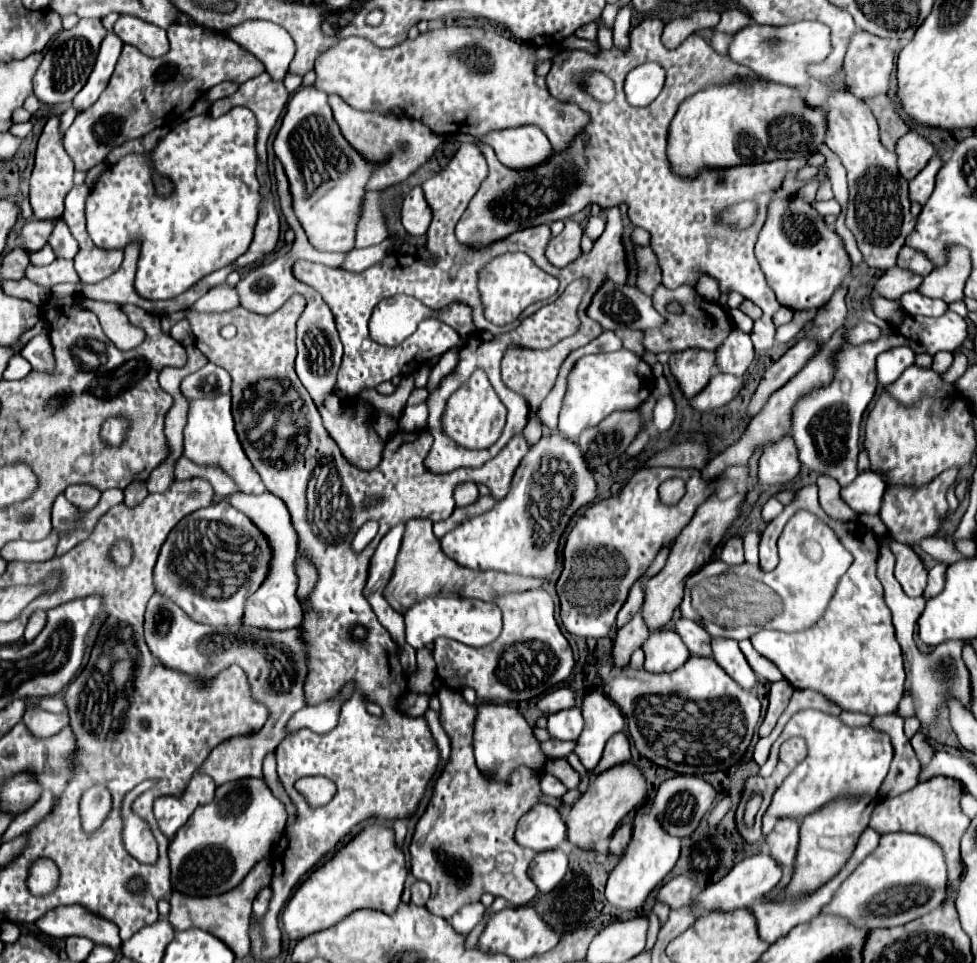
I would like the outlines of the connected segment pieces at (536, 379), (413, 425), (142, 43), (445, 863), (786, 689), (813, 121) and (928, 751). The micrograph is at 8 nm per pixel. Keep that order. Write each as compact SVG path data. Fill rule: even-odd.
M592 297L588 301L582 301L580 307L578 307L578 317L582 319L578 331L566 339L562 339L558 345L550 347L550 349L544 349L544 351L532 351L532 349L520 349L520 347L510 347L506 351L506 357L502 359L502 381L506 383L506 387L510 387L512 391L518 391L526 403L530 405L532 411L538 411L542 399L550 393L550 389L554 387L554 381L556 381L556 375L558 375L558 369L560 365L564 363L564 359L568 357L570 351L590 343L592 339L596 339L600 333L602 333L602 327L598 323L594 323L588 315L586 315L586 307L590 305Z
M420 403L420 405L414 405L414 407L406 407L406 409L402 411L402 417L400 417L398 425L400 425L400 429L404 429L404 431L422 429L424 423L426 423L426 415L428 415L426 403Z
M122 15L116 21L114 33L124 43L134 45L136 49L140 49L148 57L162 57L170 49L164 29L158 29L156 25L144 23L136 17L130 17L130 15Z
M448 687L438 691L438 699L442 703L440 723L450 735L452 753L442 773L434 779L430 803L418 819L410 843L410 871L416 879L432 887L426 909L450 919L462 905L480 901L484 893L504 897L512 905L526 905L538 895L536 885L528 877L528 865L536 853L514 841L514 829L518 819L538 803L538 795L542 793L540 773L530 767L518 767L504 785L496 779L486 779L478 771L472 753L476 707L468 705L460 691ZM502 853L514 857L508 871L502 871L498 865L498 855Z
M786 679L772 683L770 693L768 693L768 701L770 701L770 705L768 705L766 717L764 717L764 721L762 721L760 729L758 729L760 737L766 737L766 735L774 729L774 725L776 725L778 717L784 713L786 705L788 705L788 701L790 701L792 693L794 693L794 687L792 687Z
M734 79L728 85L716 85L706 91L700 91L680 105L668 131L666 155L670 159L672 171L678 177L696 179L696 175L702 169L736 167L736 165L764 163L774 159L794 159L794 157L806 159L808 155L818 151L818 147L824 143L824 135L826 135L824 111L806 107L798 89L764 79L744 79L744 81Z
M916 733L916 735L914 735L914 739L912 739L912 747L914 747L918 759L922 761L922 765L928 763L928 761L932 759L932 755L934 755L934 749L924 741L924 735L922 735L922 733Z

